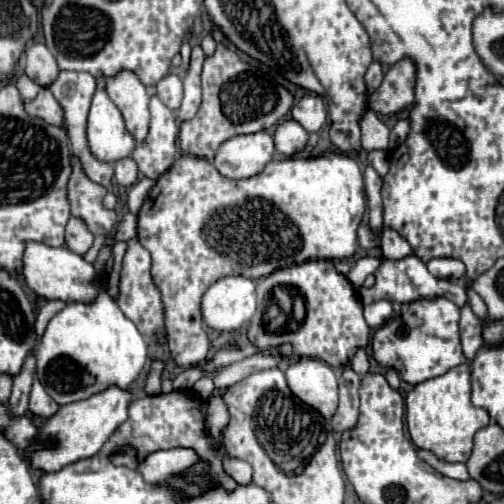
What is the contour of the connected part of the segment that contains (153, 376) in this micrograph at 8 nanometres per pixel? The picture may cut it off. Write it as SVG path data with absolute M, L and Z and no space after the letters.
M153 363L151 365L151 373L147 375L147 383L145 383L145 391L149 395L159 395L161 393L161 363Z

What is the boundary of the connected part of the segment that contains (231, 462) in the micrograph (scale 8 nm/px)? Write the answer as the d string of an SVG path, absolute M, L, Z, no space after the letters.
M225 455L225 457L223 457L223 469L225 469L239 485L251 483L251 465L249 465L247 461Z

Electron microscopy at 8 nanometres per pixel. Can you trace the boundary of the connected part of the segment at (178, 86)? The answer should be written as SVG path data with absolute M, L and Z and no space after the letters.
M175 73L165 75L159 83L157 83L157 97L173 111L179 109L181 99L183 99L183 83Z

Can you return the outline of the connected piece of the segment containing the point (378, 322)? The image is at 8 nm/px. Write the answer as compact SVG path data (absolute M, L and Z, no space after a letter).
M375 301L365 305L365 321L373 329L385 325L391 319L391 313L393 313L391 301Z

